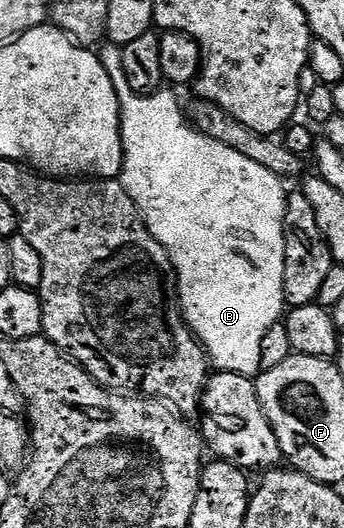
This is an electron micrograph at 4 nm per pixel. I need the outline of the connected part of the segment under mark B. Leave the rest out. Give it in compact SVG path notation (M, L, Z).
M105 46L105 49L100 49L99 55L103 66L107 70L107 74L111 74L113 85L117 91L117 97L121 103L121 141L123 142L123 150L125 157L123 158L123 166L121 167L120 182L127 190L127 194L131 198L131 202L137 204L137 209L141 211L141 221L147 226L149 233L158 240L163 246L163 250L167 250L169 261L173 264L173 271L177 274L177 295L181 306L181 313L185 316L185 322L189 325L193 335L201 341L206 353L211 361L212 367L219 372L234 372L240 376L247 376L250 378L256 377L262 371L261 366L261 347L263 346L263 338L267 334L267 330L271 330L271 326L275 326L282 319L283 313L286 311L287 305L285 302L285 201L287 199L287 188L284 188L282 177L277 176L271 170L267 170L267 166L259 166L259 162L251 162L251 158L247 158L243 154L239 154L239 150L231 150L231 146L223 146L223 142L215 142L211 138L207 138L203 133L197 131L192 124L189 123L186 113L183 111L183 104L176 100L168 90L162 90L152 94L142 94L133 92L129 89L127 78L123 74L121 67L123 66L123 58L121 57L121 48L117 46Z

